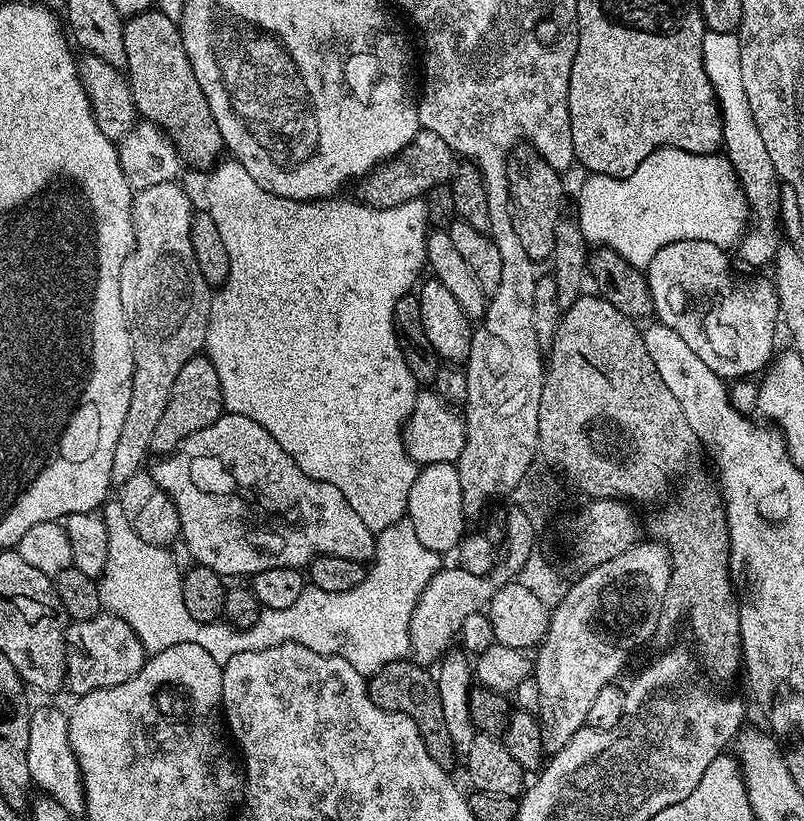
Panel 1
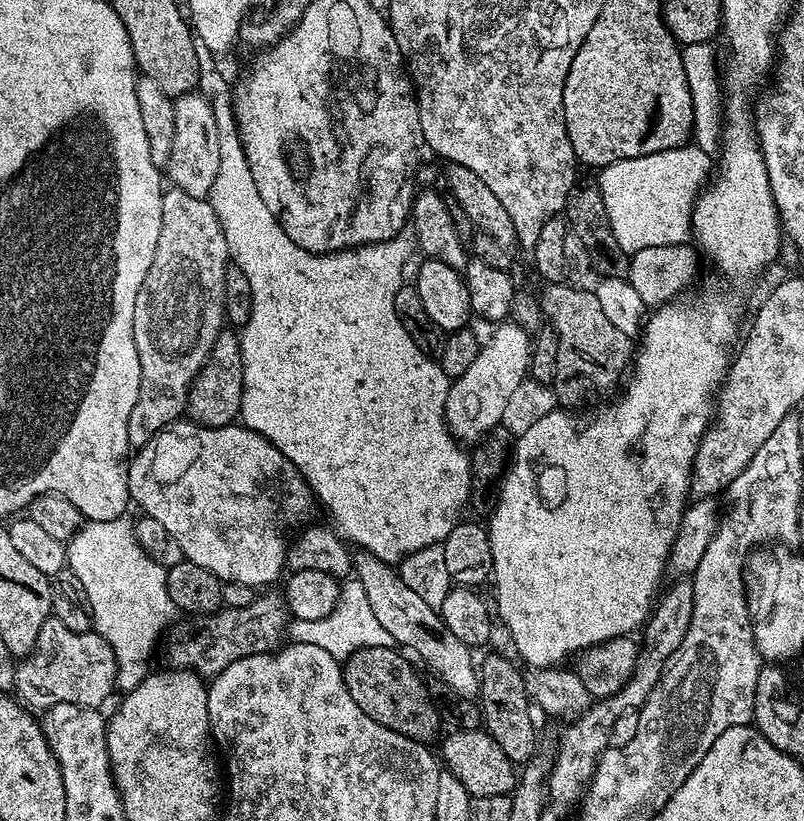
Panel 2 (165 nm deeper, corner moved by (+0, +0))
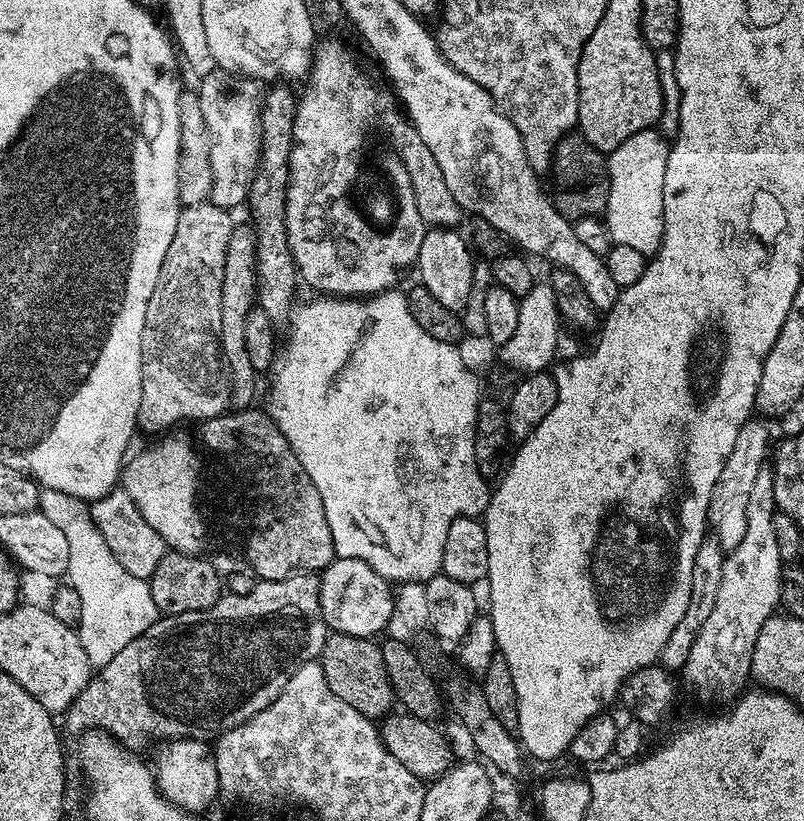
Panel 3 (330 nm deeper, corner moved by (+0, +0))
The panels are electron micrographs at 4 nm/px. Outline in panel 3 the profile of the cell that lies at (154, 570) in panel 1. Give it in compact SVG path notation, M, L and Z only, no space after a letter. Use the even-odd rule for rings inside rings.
M45 488L40 493L39 511L44 512L46 518L66 534L66 542L70 542L66 580L71 588L78 590L78 598L82 598L78 635L93 669L98 670L106 666L122 646L134 642L134 638L141 636L158 619L154 594L150 594L147 580L134 578L134 574L114 558L85 501Z

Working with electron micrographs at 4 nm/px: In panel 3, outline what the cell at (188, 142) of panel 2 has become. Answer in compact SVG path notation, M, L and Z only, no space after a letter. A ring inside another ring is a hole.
M217 70L199 81L198 91L202 102L202 114L210 130L210 166L214 170L214 186L211 203L219 208L236 210L248 198L252 180L261 165L262 89L255 79Z

